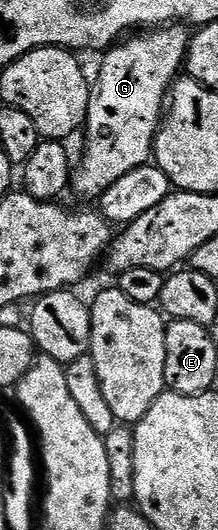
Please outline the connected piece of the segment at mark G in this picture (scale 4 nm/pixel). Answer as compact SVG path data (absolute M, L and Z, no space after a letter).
M161 26L151 30L132 34L123 42L107 49L103 53L104 61L100 64L100 73L91 85L90 106L88 107L88 145L84 148L84 157L75 169L70 181L71 191L81 196L81 201L92 202L102 195L122 174L130 174L138 166L153 159L156 147L156 133L160 130L162 117L166 112L166 101L169 99L172 86L181 75L188 55L190 32L184 26Z

